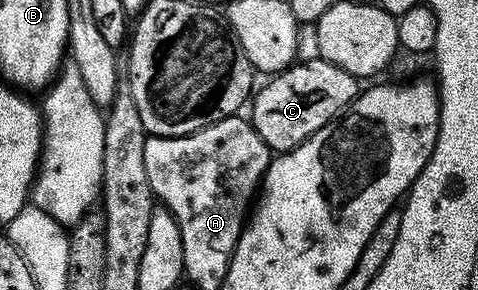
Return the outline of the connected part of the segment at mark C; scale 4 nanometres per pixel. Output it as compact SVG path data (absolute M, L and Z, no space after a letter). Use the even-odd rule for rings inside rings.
M313 56L309 62L293 64L279 74L271 75L264 87L255 91L250 102L252 127L262 136L269 151L277 155L298 148L318 128L328 122L335 122L355 103L358 93L358 79L350 72ZM260 90L260 91L259 91ZM256 98L256 99L255 99Z

